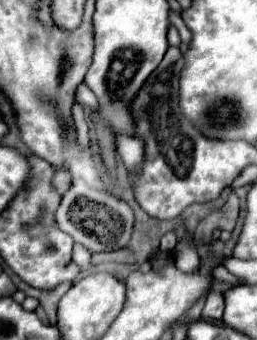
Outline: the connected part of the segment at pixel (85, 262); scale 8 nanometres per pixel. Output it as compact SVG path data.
M74 245L74 261L80 265L82 271L90 271L92 265L92 253L88 253L88 249L84 249L82 245Z

